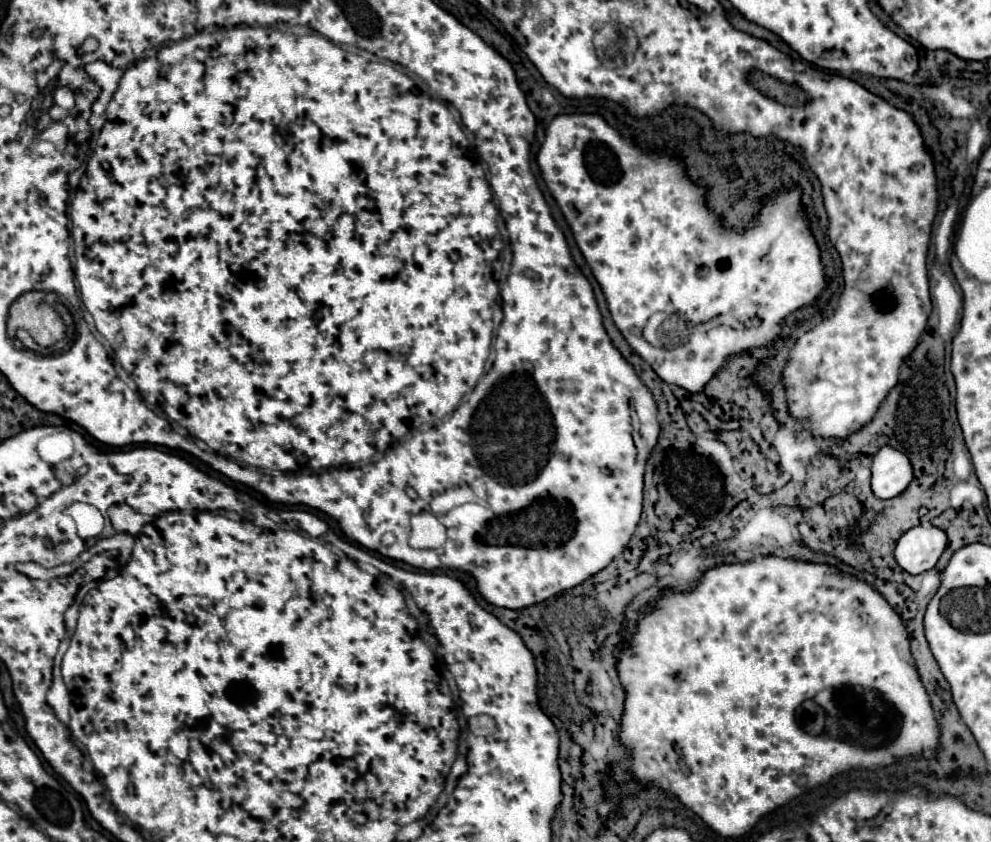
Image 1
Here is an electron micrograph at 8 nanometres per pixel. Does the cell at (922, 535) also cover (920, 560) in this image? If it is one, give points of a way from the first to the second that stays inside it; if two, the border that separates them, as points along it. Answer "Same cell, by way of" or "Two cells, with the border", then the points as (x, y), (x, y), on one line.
Same cell, by way of (925, 548)

